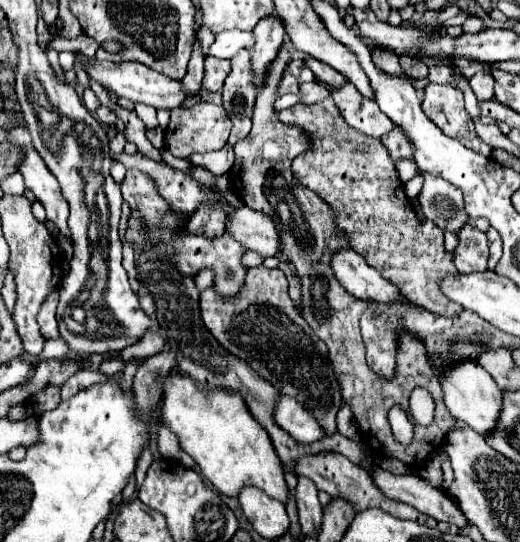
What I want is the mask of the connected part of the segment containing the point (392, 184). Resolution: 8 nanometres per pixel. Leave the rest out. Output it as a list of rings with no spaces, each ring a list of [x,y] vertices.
[[[331,97],[313,105],[283,109],[279,119],[309,131],[313,149],[295,157],[293,175],[303,187],[309,187],[335,207],[337,225],[345,231],[351,249],[363,255],[385,279],[395,283],[411,303],[445,317],[459,315],[463,307],[447,299],[439,289],[439,279],[455,271],[453,253],[445,251],[443,231],[435,223],[417,221],[415,209],[397,177],[395,161],[389,159],[389,151],[385,151],[381,139],[353,131],[341,119]]]

